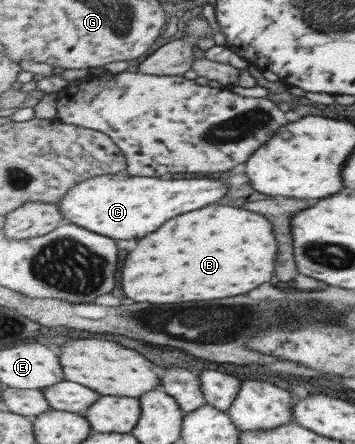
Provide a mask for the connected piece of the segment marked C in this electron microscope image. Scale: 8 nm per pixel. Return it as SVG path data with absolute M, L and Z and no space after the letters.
M125 172L115 175L94 176L76 183L74 188L60 201L64 218L74 224L82 224L82 228L90 228L92 232L130 240L142 238L154 230L158 230L164 222L184 212L192 212L222 200L228 192L226 183L213 178L156 178L132 176Z

